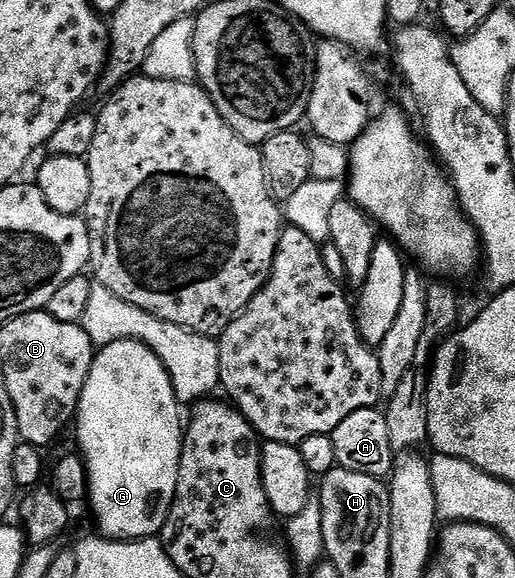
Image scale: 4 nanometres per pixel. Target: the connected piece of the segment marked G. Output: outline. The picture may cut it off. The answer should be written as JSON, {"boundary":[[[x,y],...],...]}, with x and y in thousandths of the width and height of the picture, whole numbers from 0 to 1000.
{"boundary":[[[235,587],[217,597],[196,602],[183,616],[183,630],[171,645],[171,659],[163,659],[163,673],[155,680],[151,696],[151,716],[148,720],[148,740],[151,739],[151,773],[167,803],[167,832],[171,837],[171,872],[183,882],[190,896],[190,912],[200,927],[223,936],[250,936],[254,933],[295,933],[313,927],[318,908],[326,901],[326,888],[334,881],[334,867],[342,860],[342,839],[346,837],[346,813],[350,811],[350,791],[353,789],[353,763],[357,758],[357,718],[342,680],[334,673],[334,659],[326,652],[326,638],[303,618],[303,611],[287,597],[280,597],[262,587]]]}

